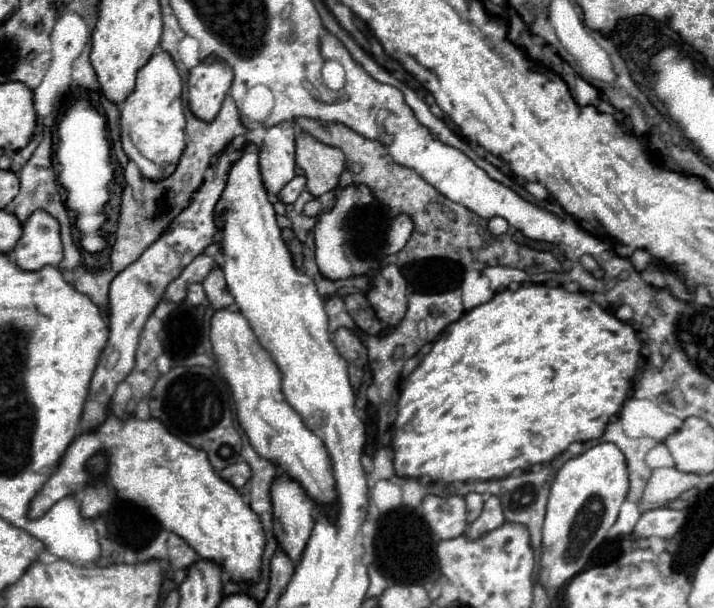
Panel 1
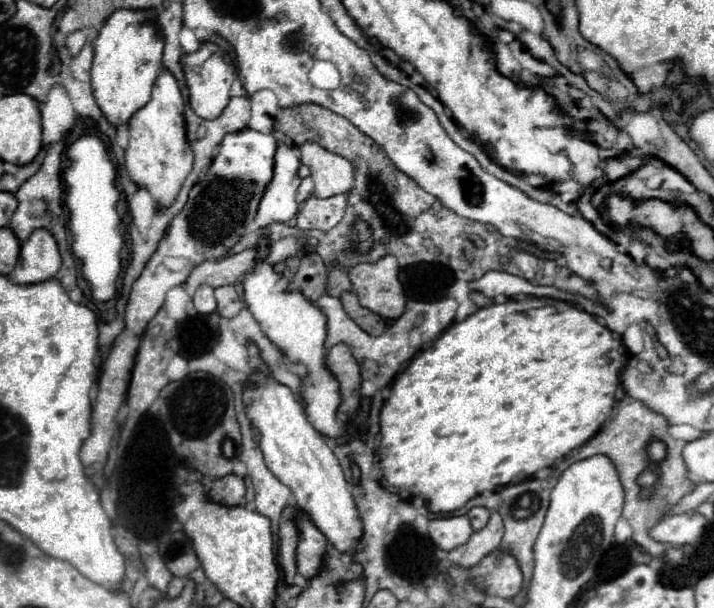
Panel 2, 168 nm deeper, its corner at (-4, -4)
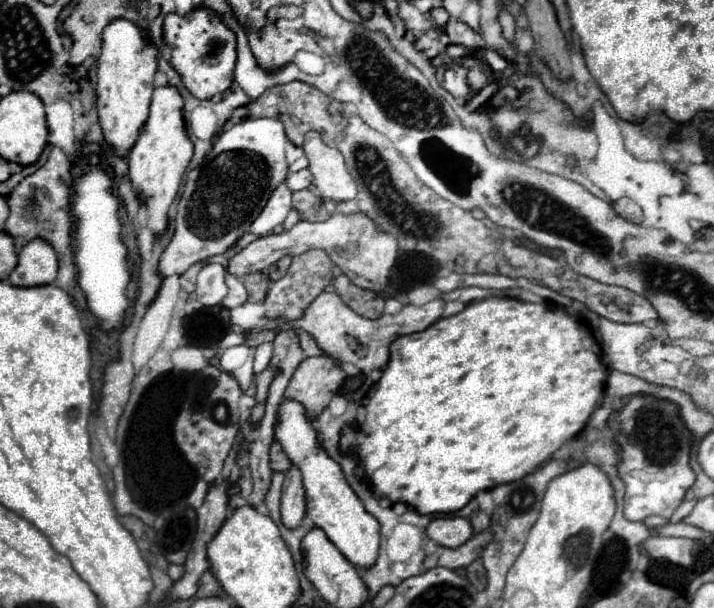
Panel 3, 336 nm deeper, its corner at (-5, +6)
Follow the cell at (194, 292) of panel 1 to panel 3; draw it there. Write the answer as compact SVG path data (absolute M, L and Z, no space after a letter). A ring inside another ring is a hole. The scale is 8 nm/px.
M208 263L198 273L196 297L204 307L214 307L226 297L228 287L224 283L224 273L226 273L226 269L222 265L218 265L218 263Z

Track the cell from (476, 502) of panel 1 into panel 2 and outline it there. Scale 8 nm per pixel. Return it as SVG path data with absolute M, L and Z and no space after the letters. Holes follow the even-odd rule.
M473 507L473 509L469 511L469 519L471 519L471 527L473 527L475 531L479 531L479 529L483 529L483 527L487 525L487 521L489 521L489 509L485 509L485 507Z

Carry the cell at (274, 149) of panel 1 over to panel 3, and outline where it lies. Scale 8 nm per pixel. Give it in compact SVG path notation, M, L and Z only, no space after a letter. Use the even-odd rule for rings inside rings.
M282 183L268 199L264 211L250 225L250 233L268 235L276 225L284 223L290 207L292 207L292 191Z

